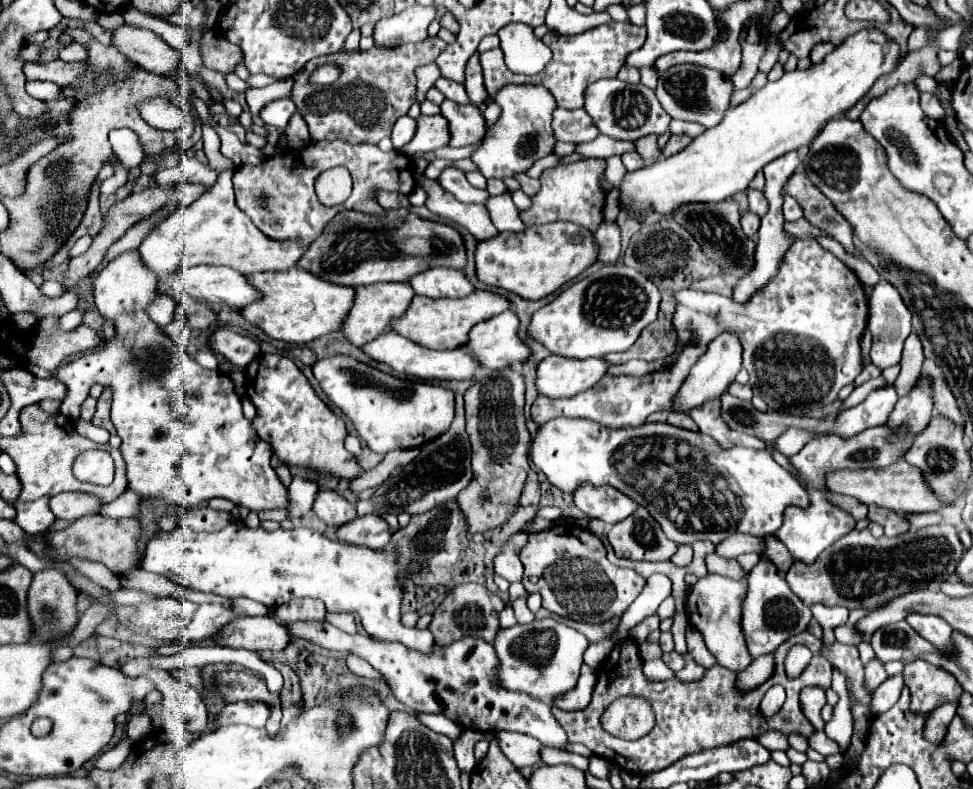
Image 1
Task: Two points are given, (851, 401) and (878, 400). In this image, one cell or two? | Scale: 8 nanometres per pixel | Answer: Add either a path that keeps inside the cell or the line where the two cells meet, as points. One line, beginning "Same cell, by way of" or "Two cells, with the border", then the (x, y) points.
Two cells, with the border (840, 412), (846, 411), (847, 409), (860, 405), (869, 396), (869, 393), (871, 393), (871, 391), (880, 389), (881, 387), (884, 387), (886, 385)

